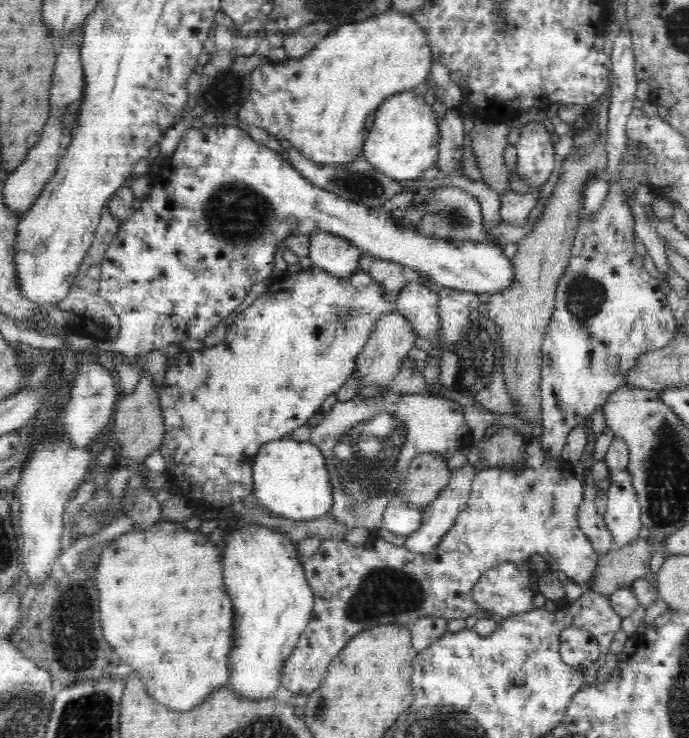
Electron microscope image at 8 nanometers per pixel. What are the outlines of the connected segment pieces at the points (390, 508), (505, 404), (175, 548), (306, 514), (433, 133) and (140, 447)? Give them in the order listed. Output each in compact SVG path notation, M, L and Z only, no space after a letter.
M396 498L384 509L379 528L408 536L420 528L422 517L423 509Z
M498 371L491 372L491 383L489 387L481 391L473 392L473 401L484 412L493 412L494 414L513 414L515 406L506 390L503 374Z
M160 520L149 529L136 529L112 539L106 550L100 556L97 569L92 569L96 576L96 589L98 589L100 604L100 623L105 640L120 656L125 664L132 664L134 670L140 670L144 684L148 688L148 694L156 698L160 704L172 708L172 710L192 710L194 706L202 704L209 695L222 686L227 686L230 680L229 668L226 668L228 654L233 647L232 624L234 624L234 606L228 592L226 592L223 580L223 552L218 549L205 534L199 530L190 530L184 524L173 521Z
M281 438L261 446L253 467L253 494L273 515L294 520L312 520L328 514L332 485L325 457L315 444Z
M412 90L386 98L376 110L374 125L363 145L364 160L391 179L410 183L422 180L423 172L433 168L438 160L440 136L436 117L424 98Z
M147 370L141 373L135 390L118 402L115 411L115 441L120 444L118 456L121 458L122 464L144 462L145 458L157 448L160 448L166 427L164 427L164 415L160 408L160 387L152 381L152 376Z

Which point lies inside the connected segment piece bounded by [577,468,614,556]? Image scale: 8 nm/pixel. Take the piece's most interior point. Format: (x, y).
(593, 525)

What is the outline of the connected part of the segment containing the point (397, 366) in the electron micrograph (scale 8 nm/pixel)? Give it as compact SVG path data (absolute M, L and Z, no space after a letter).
M397 309L386 312L386 315L376 322L376 328L374 328L366 347L355 360L353 374L358 378L360 386L386 388L400 372L408 353L415 348L414 340L416 337L409 320L406 320L402 313L398 312Z

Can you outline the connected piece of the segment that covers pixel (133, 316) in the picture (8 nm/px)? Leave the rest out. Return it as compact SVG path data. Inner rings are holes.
M219 124L217 127L204 126L202 129L193 127L186 131L180 141L176 151L168 156L167 161L161 170L156 174L146 172L144 176L152 175L151 190L148 196L139 196L141 208L134 211L123 223L116 233L110 248L107 248L104 260L101 264L101 277L99 280L99 296L110 304L111 311L118 315L120 319L120 332L112 340L99 342L96 349L120 353L121 357L130 366L136 366L138 360L144 355L154 352L154 350L163 349L171 344L180 345L184 340L200 340L210 334L210 330L223 319L230 316L231 313L237 313L240 310L240 304L244 302L249 288L262 281L272 281L272 268L274 268L274 256L276 250L282 242L289 236L297 234L311 235L315 232L327 232L333 235L340 235L354 243L360 250L368 255L376 256L384 260L396 262L412 269L416 274L422 275L432 281L435 285L453 288L459 291L498 294L510 288L514 282L514 265L512 261L503 253L503 249L498 244L492 242L453 242L453 240L438 240L433 236L424 236L414 228L401 228L390 217L390 214L384 212L381 208L370 208L364 204L357 204L350 200L343 200L341 196L336 196L333 192L328 192L324 188L318 188L312 184L303 174L295 169L294 164L284 155L276 153L273 149L254 141L243 125L225 126Z

